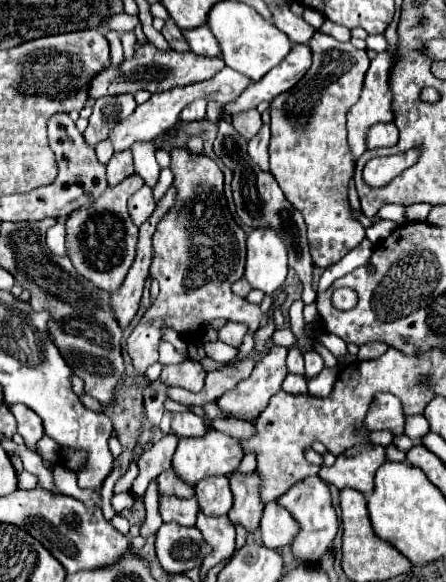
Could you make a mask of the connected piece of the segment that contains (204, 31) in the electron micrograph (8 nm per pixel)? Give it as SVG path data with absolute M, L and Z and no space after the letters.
M199 26L191 30L183 30L183 36L191 48L191 52L201 56L219 56L219 44L211 34L209 26Z

